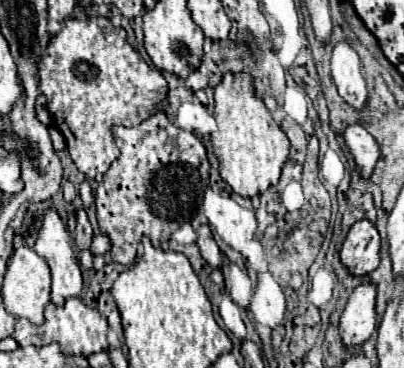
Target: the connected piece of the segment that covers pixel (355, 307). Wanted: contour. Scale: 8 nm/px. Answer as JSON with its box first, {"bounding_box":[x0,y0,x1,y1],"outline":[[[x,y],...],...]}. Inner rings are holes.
{"bounding_box":[339,285,375,347],"outline":[[[359,285],[349,297],[339,323],[339,335],[345,347],[363,345],[375,331],[375,295],[373,285]]]}

